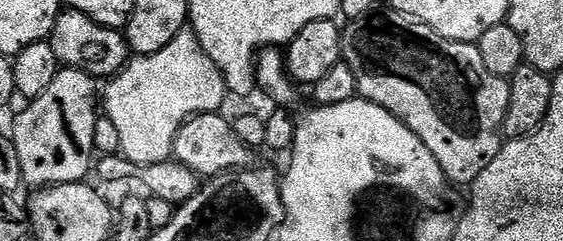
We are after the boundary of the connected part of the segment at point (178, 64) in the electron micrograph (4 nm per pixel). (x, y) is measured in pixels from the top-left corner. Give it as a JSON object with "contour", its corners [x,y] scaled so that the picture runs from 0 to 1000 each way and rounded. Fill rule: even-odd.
{"contour":[[[329,120],[270,228],[234,241],[226,274],[179,378],[187,490],[201,502],[215,564],[211,622],[229,672],[250,693],[279,685],[306,656],[311,573],[330,494],[387,465],[407,382],[385,270],[371,253],[345,129]]]}

